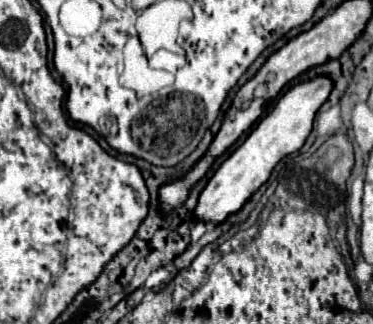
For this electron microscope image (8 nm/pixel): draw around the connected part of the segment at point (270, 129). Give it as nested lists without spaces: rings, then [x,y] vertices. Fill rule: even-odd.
[[[315,78],[301,84],[295,84],[289,88],[275,108],[261,118],[261,122],[251,130],[251,134],[245,138],[245,142],[215,170],[203,192],[199,194],[197,206],[195,206],[195,222],[207,222],[213,226],[223,224],[231,214],[237,214],[243,210],[243,206],[253,198],[253,194],[267,182],[273,168],[283,156],[293,154],[299,150],[305,142],[305,138],[311,132],[313,118],[321,104],[327,100],[331,92],[331,80],[327,78]]]

